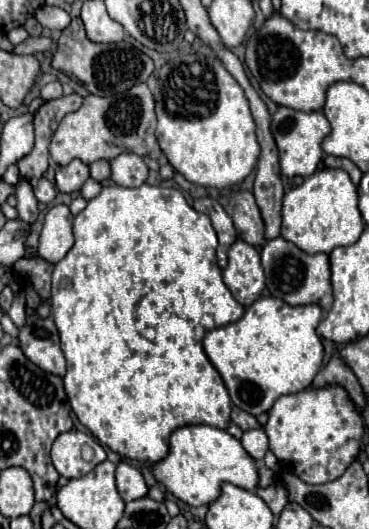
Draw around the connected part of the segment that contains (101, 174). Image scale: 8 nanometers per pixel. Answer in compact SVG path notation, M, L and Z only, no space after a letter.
M96 160L90 164L90 176L94 180L106 182L110 178L110 162L108 160Z

